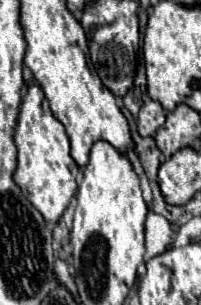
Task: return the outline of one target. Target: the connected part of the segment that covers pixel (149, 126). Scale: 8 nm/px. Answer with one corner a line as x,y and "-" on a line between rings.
145,101
137,117
137,131
141,137
151,137
163,125
165,111
157,101

